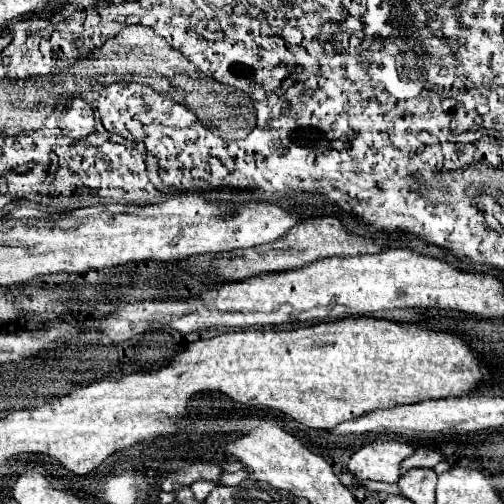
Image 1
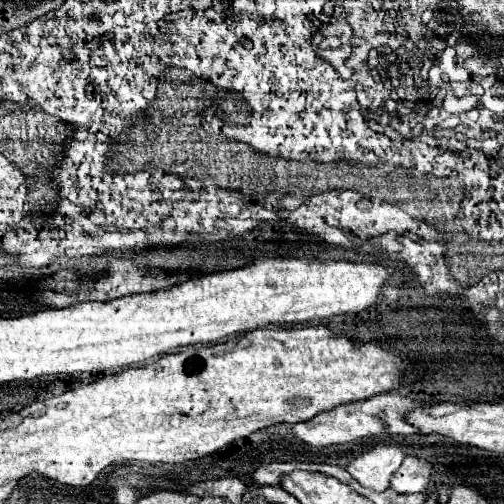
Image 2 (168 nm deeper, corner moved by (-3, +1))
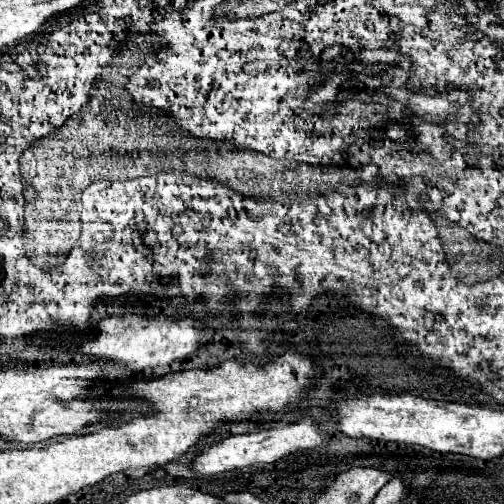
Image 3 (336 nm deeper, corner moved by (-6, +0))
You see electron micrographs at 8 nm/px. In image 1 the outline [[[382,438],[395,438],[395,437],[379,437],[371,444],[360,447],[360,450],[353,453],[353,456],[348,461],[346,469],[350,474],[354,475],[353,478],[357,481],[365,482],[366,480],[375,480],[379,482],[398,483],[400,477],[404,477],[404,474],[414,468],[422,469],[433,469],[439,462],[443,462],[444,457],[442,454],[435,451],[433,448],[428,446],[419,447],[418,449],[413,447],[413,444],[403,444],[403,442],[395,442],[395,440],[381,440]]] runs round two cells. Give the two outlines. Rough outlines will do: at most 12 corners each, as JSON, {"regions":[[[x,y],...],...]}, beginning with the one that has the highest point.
{"regions":[[[381,440],[360,447],[346,469],[357,481],[398,483],[413,444]],[[419,447],[400,464],[400,477],[414,468],[433,469],[442,454]]]}

